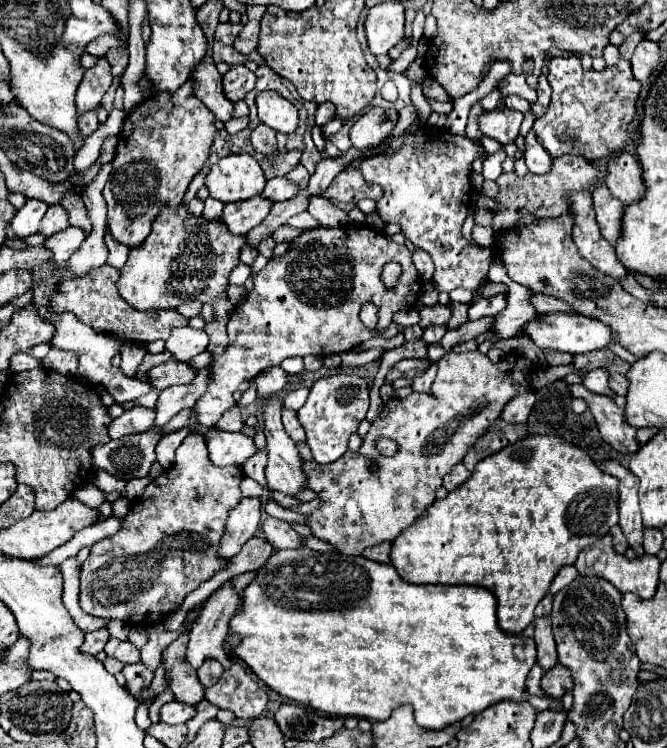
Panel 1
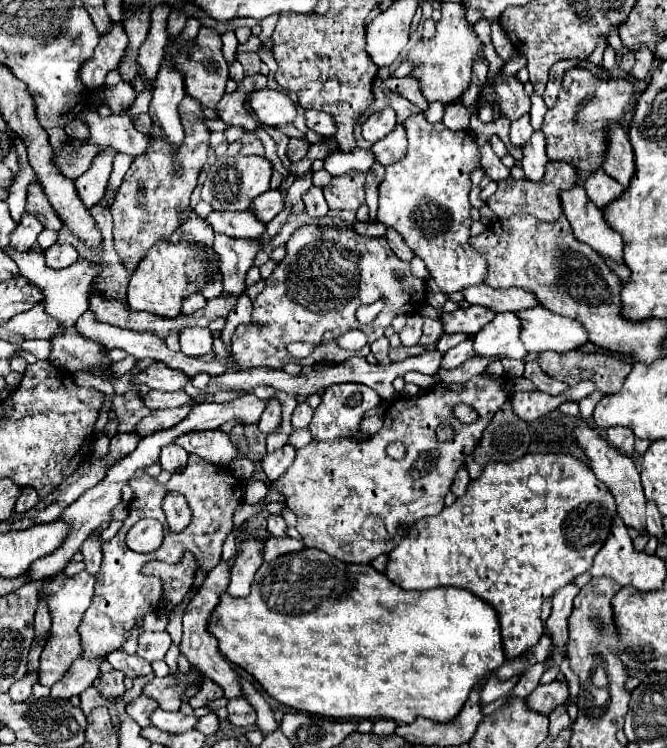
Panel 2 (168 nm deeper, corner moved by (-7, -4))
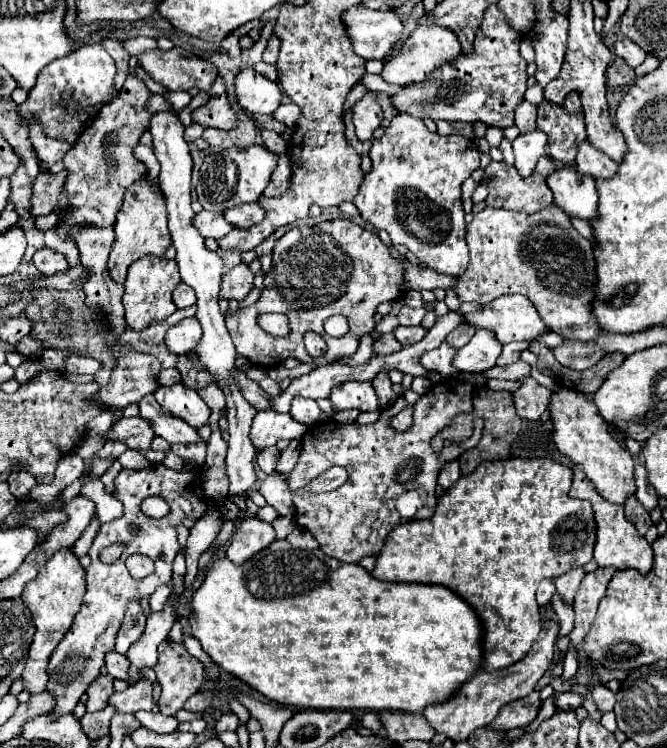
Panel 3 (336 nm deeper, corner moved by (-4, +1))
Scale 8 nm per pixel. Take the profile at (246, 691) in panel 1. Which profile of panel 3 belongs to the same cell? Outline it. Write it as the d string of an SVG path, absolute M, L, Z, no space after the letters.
M232 712L224 714L224 716L218 720L218 724L216 724L216 730L218 730L218 732L224 732L224 730L236 730L236 728L238 728L238 716L232 714Z

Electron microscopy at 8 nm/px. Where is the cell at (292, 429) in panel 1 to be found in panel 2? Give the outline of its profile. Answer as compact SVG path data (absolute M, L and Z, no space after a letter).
M299 403L293 411L293 421L291 421L293 427L305 429L311 423L311 415L313 415L313 409L307 403Z

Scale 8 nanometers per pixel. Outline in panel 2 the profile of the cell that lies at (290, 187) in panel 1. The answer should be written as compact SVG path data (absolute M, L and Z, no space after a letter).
M265 191L263 195L259 195L257 199L255 199L255 203L251 203L251 211L255 213L255 217L259 219L259 221L263 221L265 225L281 211L281 201L283 201L283 197L281 197L281 191Z

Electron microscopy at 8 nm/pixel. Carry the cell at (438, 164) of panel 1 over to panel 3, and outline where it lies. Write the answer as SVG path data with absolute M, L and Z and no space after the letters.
M396 114L386 128L386 134L372 142L368 156L372 160L372 172L364 176L360 192L354 198L354 204L360 210L362 218L374 228L386 230L392 238L392 244L404 244L428 268L440 274L450 274L454 278L462 276L468 266L468 246L464 240L466 222L460 186L480 164L480 152L476 150L474 142L460 134L440 136L438 132L430 132L424 126L422 118Z

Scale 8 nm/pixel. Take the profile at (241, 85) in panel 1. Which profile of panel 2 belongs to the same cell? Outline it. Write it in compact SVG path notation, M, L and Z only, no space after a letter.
M265 75L245 77L245 81L239 85L239 89L235 93L225 93L223 95L219 105L215 107L217 117L221 121L225 121L227 125L237 125L237 127L243 127L249 133L255 133L257 127L259 127L259 121L249 115L249 111L245 109L245 103L249 101L251 91L263 89L263 87L267 87L267 77Z

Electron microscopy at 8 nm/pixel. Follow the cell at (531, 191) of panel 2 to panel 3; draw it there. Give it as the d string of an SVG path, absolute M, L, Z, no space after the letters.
M542 156L536 164L536 170L532 172L532 176L522 178L514 166L506 166L504 162L490 162L484 170L484 178L482 184L488 188L488 198L486 204L492 208L506 208L506 210L518 210L518 212L526 212L526 214L536 214L540 210L544 210L546 206L550 206L554 202L552 190L546 184L546 178L556 170L556 164L552 158Z

